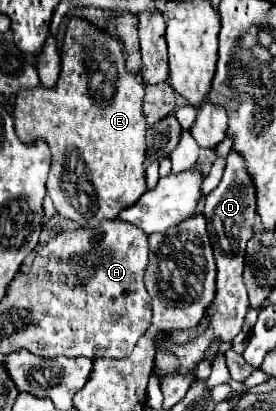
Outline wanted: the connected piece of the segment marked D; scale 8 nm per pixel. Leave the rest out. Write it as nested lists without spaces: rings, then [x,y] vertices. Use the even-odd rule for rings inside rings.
[[[231,150],[227,156],[227,166],[225,166],[221,184],[205,200],[205,218],[207,218],[215,260],[217,260],[217,296],[209,306],[209,312],[213,312],[213,328],[205,332],[205,336],[199,336],[197,340],[193,340],[189,348],[177,348],[177,356],[183,370],[187,370],[189,366],[201,360],[213,336],[221,336],[223,342],[233,340],[241,332],[245,314],[249,310],[247,290],[245,290],[241,272],[243,272],[245,244],[253,236],[253,224],[257,220],[257,190],[251,174],[245,170],[245,158],[235,150]]]

